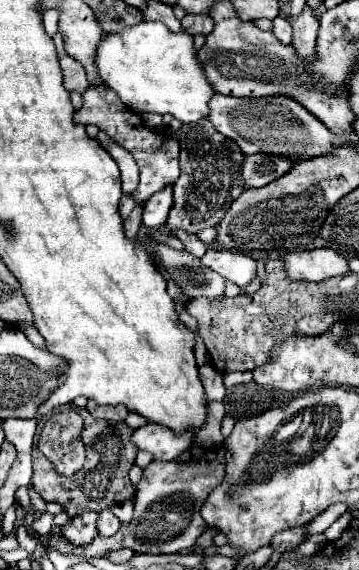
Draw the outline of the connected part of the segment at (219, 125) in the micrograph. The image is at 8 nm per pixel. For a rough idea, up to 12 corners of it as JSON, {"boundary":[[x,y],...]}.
{"boundary":[[214,95],[212,125],[244,155],[332,151],[332,133],[290,97]]}

